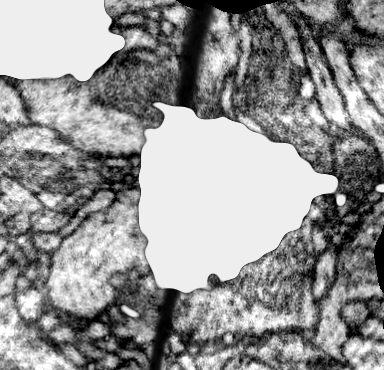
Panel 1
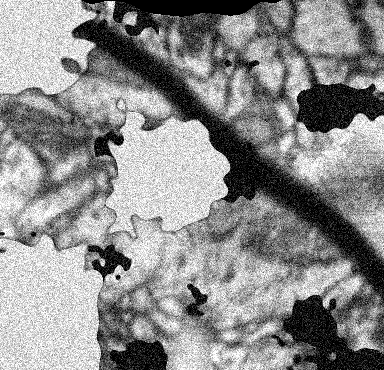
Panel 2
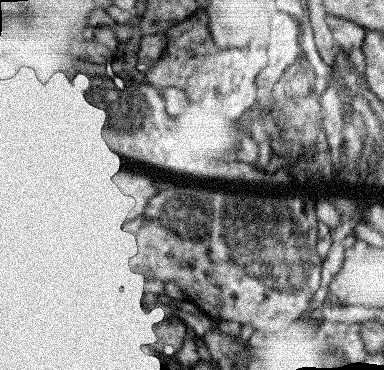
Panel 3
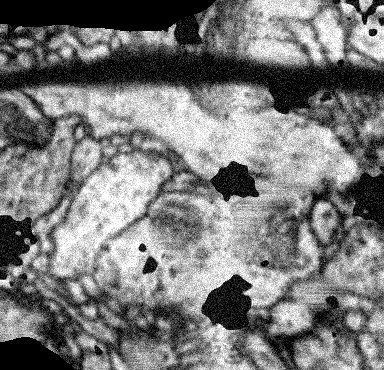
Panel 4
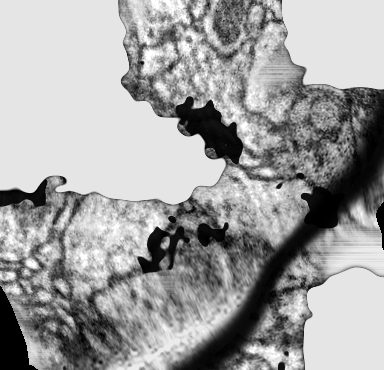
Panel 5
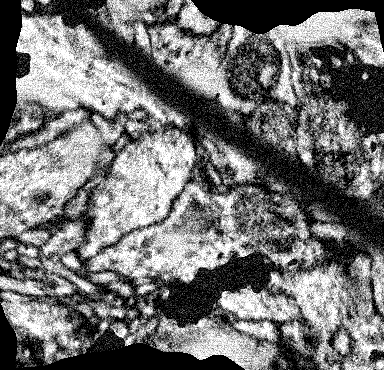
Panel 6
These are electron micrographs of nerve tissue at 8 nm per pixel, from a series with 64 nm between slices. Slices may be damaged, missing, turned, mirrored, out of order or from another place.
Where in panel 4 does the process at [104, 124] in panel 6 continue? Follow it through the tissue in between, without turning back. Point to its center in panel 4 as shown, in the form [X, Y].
[88, 156]

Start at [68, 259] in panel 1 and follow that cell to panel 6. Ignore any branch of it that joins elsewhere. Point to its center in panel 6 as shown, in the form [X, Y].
[143, 183]

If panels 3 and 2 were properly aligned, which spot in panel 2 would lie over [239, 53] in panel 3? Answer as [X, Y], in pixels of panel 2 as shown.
[195, 79]

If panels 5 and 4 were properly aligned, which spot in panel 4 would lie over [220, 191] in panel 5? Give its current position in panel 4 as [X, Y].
[209, 151]

